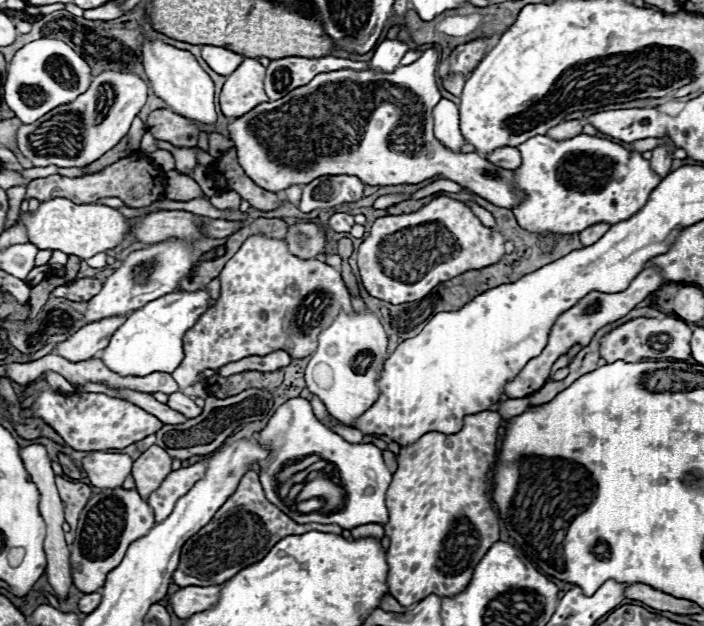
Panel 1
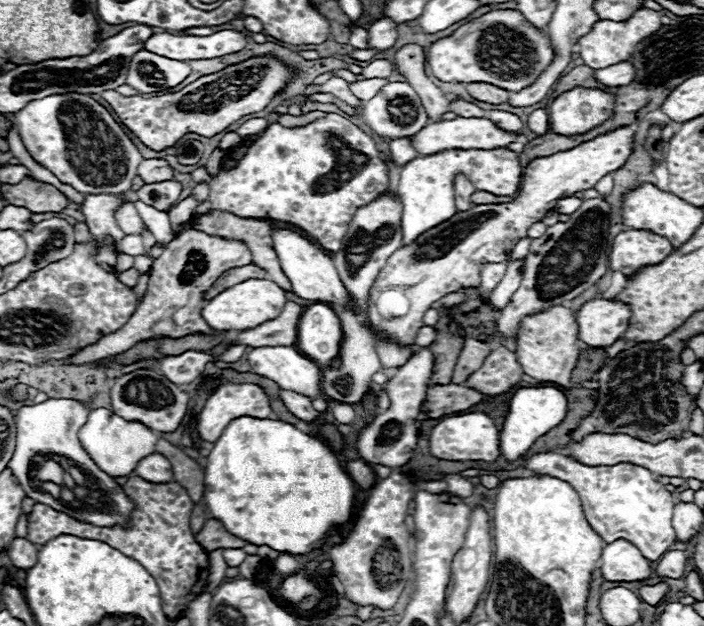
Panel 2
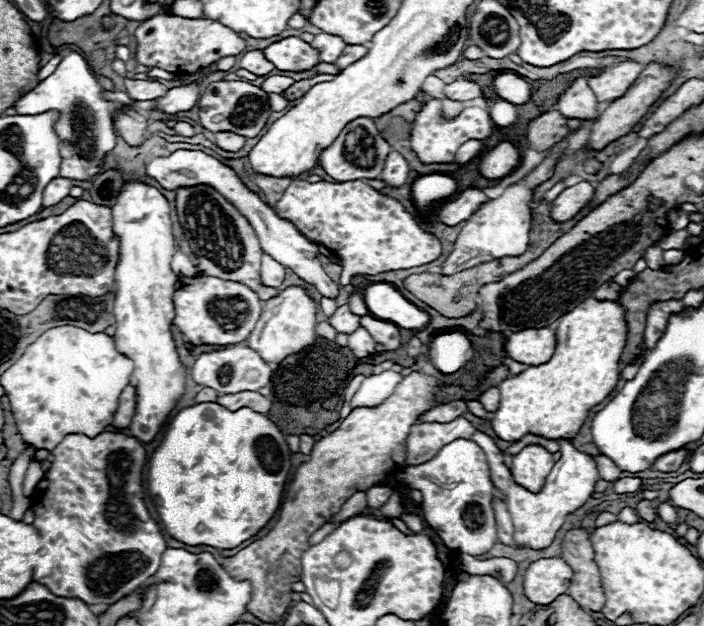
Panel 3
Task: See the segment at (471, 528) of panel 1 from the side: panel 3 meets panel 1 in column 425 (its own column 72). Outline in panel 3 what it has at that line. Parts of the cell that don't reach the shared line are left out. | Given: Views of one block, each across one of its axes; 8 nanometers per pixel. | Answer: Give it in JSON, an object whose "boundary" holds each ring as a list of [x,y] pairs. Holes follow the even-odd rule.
{"boundary":[[[102,432],[96,438],[70,434],[52,450],[52,456],[52,466],[32,494],[30,506],[36,514],[32,526],[42,536],[42,564],[34,570],[34,580],[46,586],[54,596],[80,598],[88,606],[114,604],[138,586],[148,584],[160,568],[160,558],[168,548],[156,520],[144,504],[142,470],[146,464],[146,450],[140,440],[126,434]]]}

